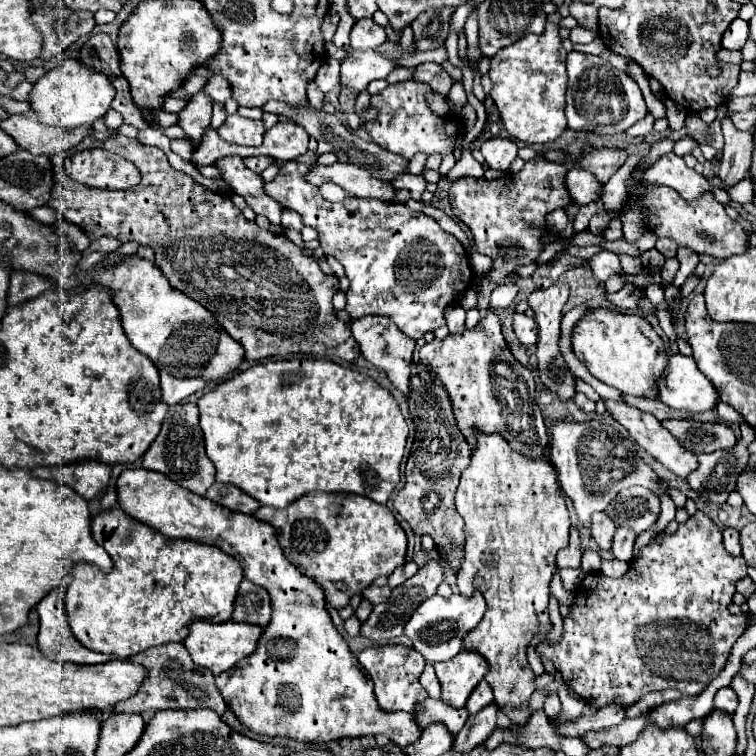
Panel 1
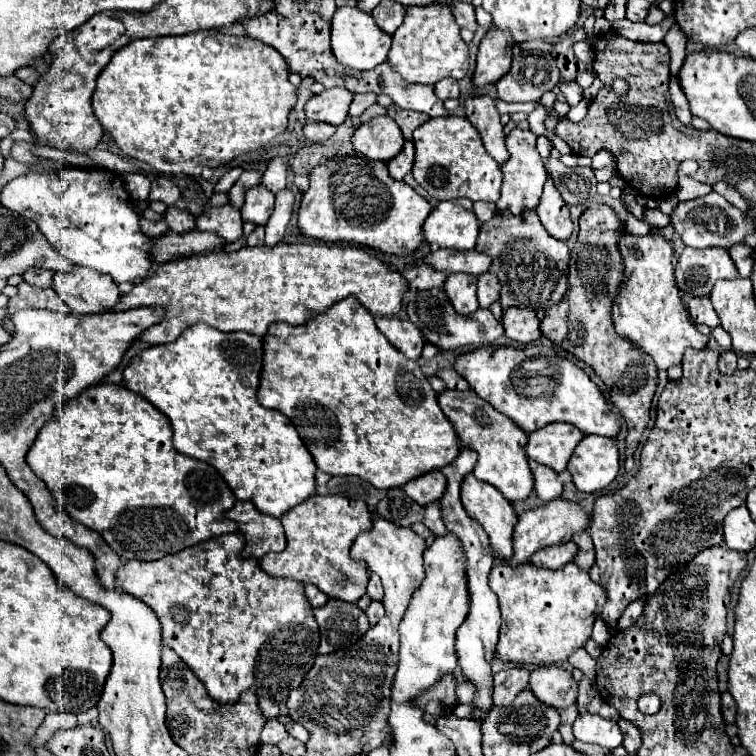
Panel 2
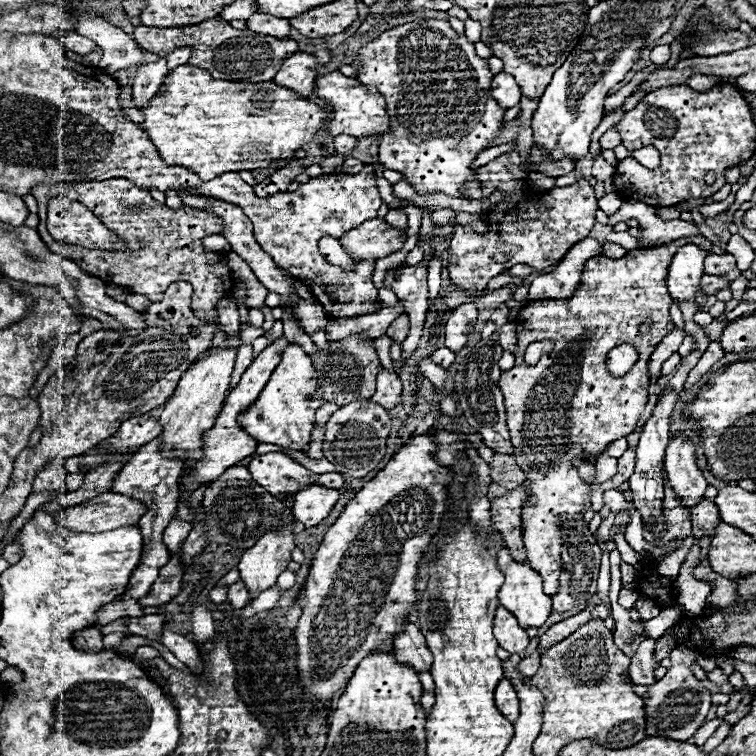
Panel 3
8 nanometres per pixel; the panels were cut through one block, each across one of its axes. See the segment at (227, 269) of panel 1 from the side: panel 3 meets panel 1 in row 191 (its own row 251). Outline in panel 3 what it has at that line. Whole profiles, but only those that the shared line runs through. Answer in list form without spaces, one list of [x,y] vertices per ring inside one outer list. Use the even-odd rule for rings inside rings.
[[[110,178],[110,180],[100,180],[100,182],[62,182],[62,184],[38,184],[32,188],[32,194],[38,200],[38,214],[40,214],[40,222],[44,222],[44,226],[38,226],[38,234],[42,236],[42,240],[46,242],[46,246],[60,254],[66,256],[70,260],[74,260],[80,268],[84,268],[88,274],[100,278],[106,286],[130,286],[132,294],[142,294],[148,300],[158,300],[162,298],[162,294],[166,292],[166,288],[170,286],[170,282],[190,282],[194,288],[192,294],[192,306],[194,306],[194,314],[198,314],[198,318],[202,320],[216,320],[218,314],[214,310],[216,302],[220,298],[226,296],[226,292],[230,292],[232,288],[232,276],[230,276],[230,268],[228,268],[228,258],[224,254],[218,252],[210,252],[202,248],[202,238],[208,234],[218,234],[218,218],[214,218],[214,214],[206,214],[204,210],[190,210],[188,206],[184,206],[182,210],[170,210],[166,206],[158,206],[148,190],[138,190],[132,182],[126,182],[126,178]],[[56,196],[68,196],[70,200],[76,200],[84,206],[88,206],[106,226],[110,226],[110,230],[114,230],[120,238],[126,238],[128,248],[126,252],[122,250],[86,250],[80,246],[70,246],[64,242],[58,242],[50,236],[50,232],[46,230],[46,206],[52,198]]]

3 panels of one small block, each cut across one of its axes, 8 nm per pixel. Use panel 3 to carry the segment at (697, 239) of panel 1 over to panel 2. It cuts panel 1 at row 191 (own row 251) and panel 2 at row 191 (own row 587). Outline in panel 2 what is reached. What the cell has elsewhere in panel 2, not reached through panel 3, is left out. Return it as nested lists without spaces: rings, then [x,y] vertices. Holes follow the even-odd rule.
[[[548,174],[546,184],[544,184],[544,194],[542,194],[542,200],[536,208],[536,214],[538,214],[542,226],[548,230],[550,236],[554,236],[558,240],[570,238],[570,234],[572,234],[570,212],[568,212],[566,202],[562,200],[560,192],[556,190],[550,174]]]

